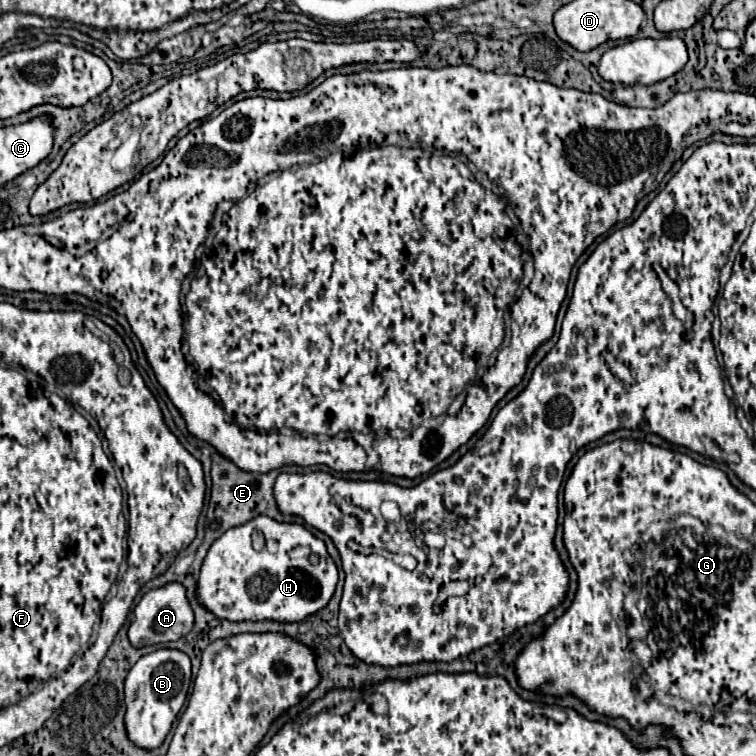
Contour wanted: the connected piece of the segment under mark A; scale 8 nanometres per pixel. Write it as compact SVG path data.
M178 581L166 583L164 587L150 589L142 601L134 609L134 621L128 629L128 639L134 647L146 647L146 645L158 645L176 641L184 635L188 635L194 627L194 613L190 607L190 601L186 597L186 587Z

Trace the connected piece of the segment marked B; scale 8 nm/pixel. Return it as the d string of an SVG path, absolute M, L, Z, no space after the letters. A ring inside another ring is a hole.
M156 649L138 659L130 669L124 683L124 703L126 703L126 729L134 745L142 749L156 749L162 745L164 737L172 729L172 723L182 709L188 687L192 679L190 657L178 649Z

